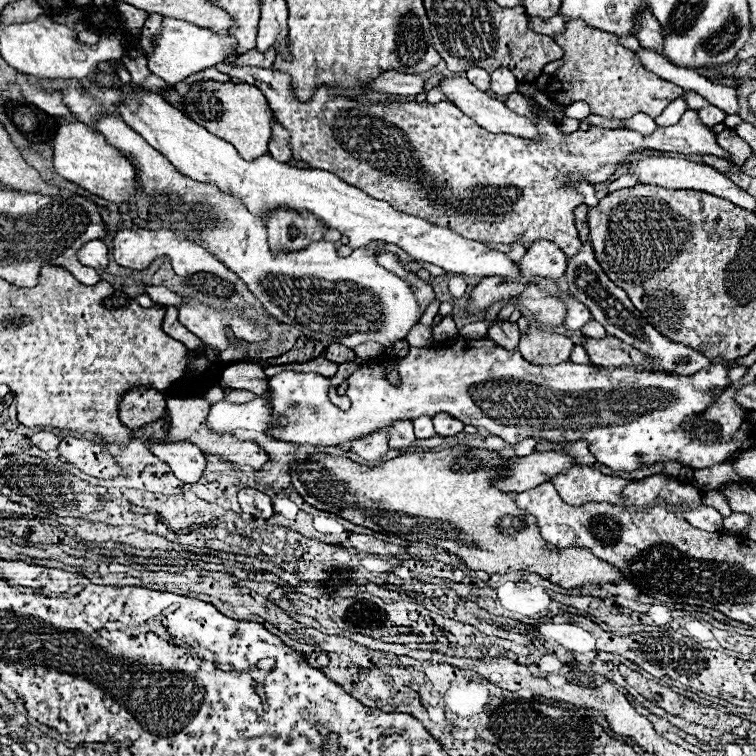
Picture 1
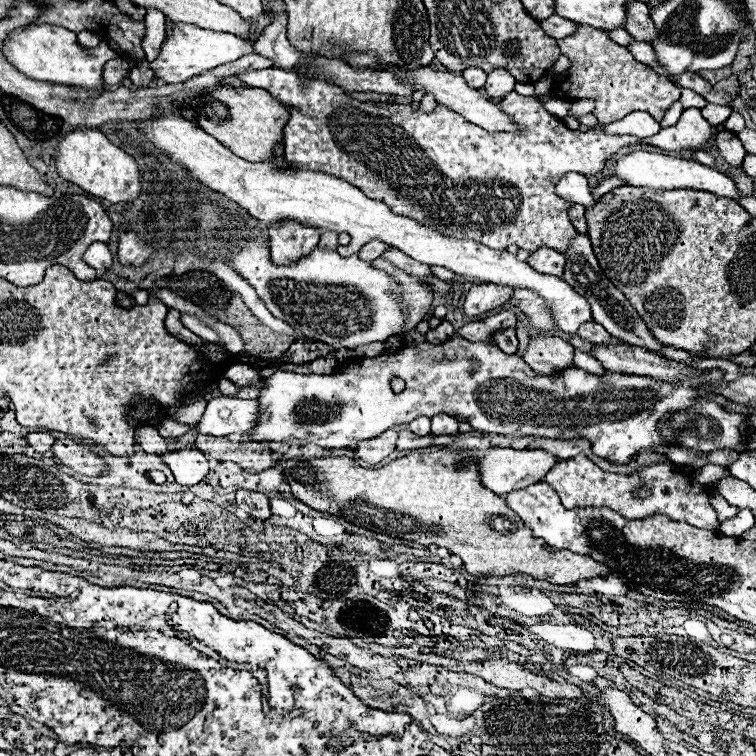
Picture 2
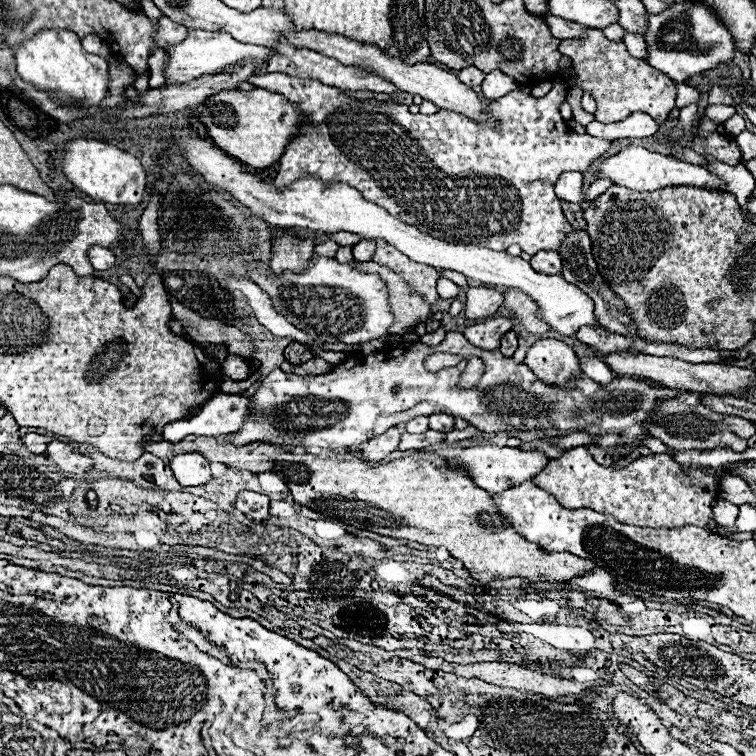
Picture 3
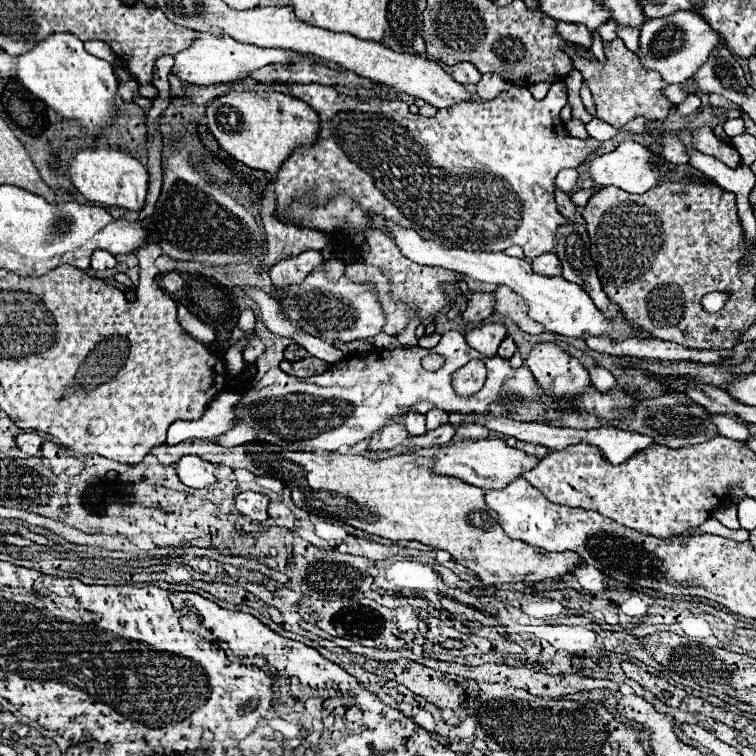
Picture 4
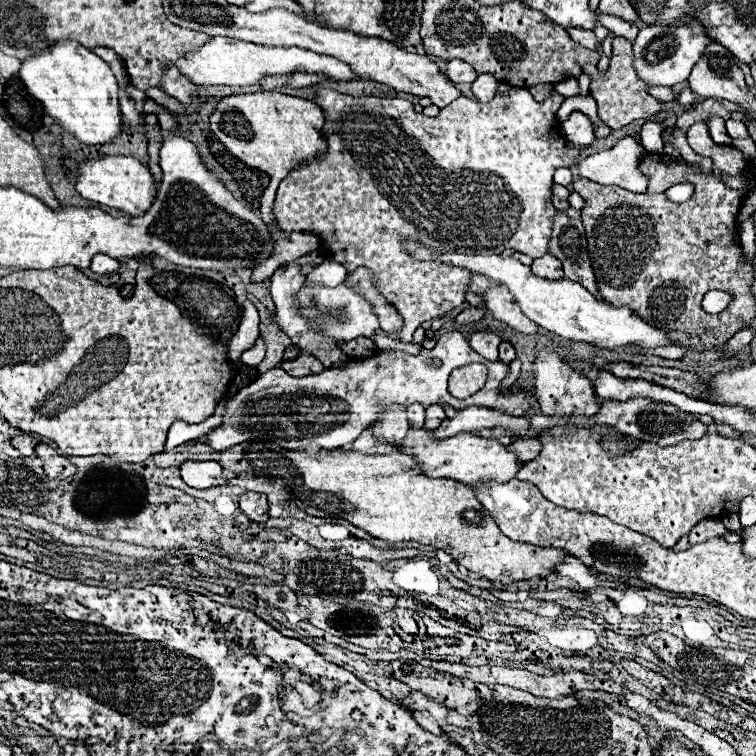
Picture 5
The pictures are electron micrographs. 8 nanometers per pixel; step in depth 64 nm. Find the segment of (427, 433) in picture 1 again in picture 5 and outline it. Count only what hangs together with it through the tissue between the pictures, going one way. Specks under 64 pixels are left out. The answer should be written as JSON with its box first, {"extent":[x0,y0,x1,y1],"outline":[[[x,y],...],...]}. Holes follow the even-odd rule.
{"extent":[408,402,424,426],"outline":[[[420,402],[408,406],[408,420],[410,420],[410,426],[422,426],[424,424],[424,406]]]}

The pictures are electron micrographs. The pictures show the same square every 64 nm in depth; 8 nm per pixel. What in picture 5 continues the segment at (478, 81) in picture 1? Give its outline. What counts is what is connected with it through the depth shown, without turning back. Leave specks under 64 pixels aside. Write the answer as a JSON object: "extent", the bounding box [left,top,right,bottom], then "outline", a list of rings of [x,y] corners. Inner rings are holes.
{"extent":[446,58,476,84],"outline":[[[452,58],[446,60],[446,76],[454,82],[454,84],[470,84],[472,80],[476,80],[476,72],[472,70],[472,66],[468,66],[464,60]]]}

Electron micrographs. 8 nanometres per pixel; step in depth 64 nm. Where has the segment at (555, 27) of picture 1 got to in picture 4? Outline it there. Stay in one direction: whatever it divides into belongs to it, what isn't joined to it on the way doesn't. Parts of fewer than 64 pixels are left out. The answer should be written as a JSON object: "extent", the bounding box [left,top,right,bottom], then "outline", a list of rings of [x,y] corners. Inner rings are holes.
{"extent":[558,24,592,48],"outline":[[[558,24],[558,34],[574,44],[580,44],[580,46],[586,46],[590,48],[592,46],[592,32],[584,26],[578,26],[578,24]]]}

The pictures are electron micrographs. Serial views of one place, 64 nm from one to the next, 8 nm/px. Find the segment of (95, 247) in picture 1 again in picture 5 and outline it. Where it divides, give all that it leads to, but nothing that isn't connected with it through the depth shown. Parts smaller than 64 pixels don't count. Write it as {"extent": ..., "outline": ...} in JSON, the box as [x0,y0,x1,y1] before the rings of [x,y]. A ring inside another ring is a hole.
{"extent":[90,256,120,274],"outline":[[[94,256],[90,268],[96,274],[114,274],[120,268],[120,262],[112,260],[110,256]]]}

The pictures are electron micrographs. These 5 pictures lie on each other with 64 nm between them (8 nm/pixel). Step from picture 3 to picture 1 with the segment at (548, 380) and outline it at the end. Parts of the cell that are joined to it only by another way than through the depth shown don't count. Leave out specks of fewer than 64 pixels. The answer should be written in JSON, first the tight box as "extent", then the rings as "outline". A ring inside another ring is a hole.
{"extent":[518,326,574,366],"outline":[[[530,326],[528,332],[520,338],[518,350],[530,364],[546,366],[546,364],[560,364],[570,360],[574,344],[570,338],[552,334],[550,330],[542,330],[540,326]]]}

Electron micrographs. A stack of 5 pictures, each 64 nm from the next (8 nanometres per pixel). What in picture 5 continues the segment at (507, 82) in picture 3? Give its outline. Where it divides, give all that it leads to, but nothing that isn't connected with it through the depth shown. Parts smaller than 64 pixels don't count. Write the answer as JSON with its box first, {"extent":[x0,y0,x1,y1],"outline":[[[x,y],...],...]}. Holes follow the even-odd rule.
{"extent":[472,74,500,102],"outline":[[[480,74],[474,82],[472,82],[472,94],[478,102],[488,102],[496,96],[496,88],[500,86],[500,82],[492,76],[492,74]]]}

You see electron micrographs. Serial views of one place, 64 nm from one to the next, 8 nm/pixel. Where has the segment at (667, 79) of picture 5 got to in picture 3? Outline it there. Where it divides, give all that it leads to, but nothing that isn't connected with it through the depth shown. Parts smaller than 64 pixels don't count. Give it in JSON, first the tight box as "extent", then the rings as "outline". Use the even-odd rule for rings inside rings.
{"extent":[644,2,734,82],"outline":[[[700,2],[672,4],[668,12],[650,16],[644,42],[648,44],[646,62],[666,74],[672,82],[684,82],[690,76],[700,74],[720,62],[730,62],[734,56],[734,42],[730,32],[720,24],[712,10]]]}

